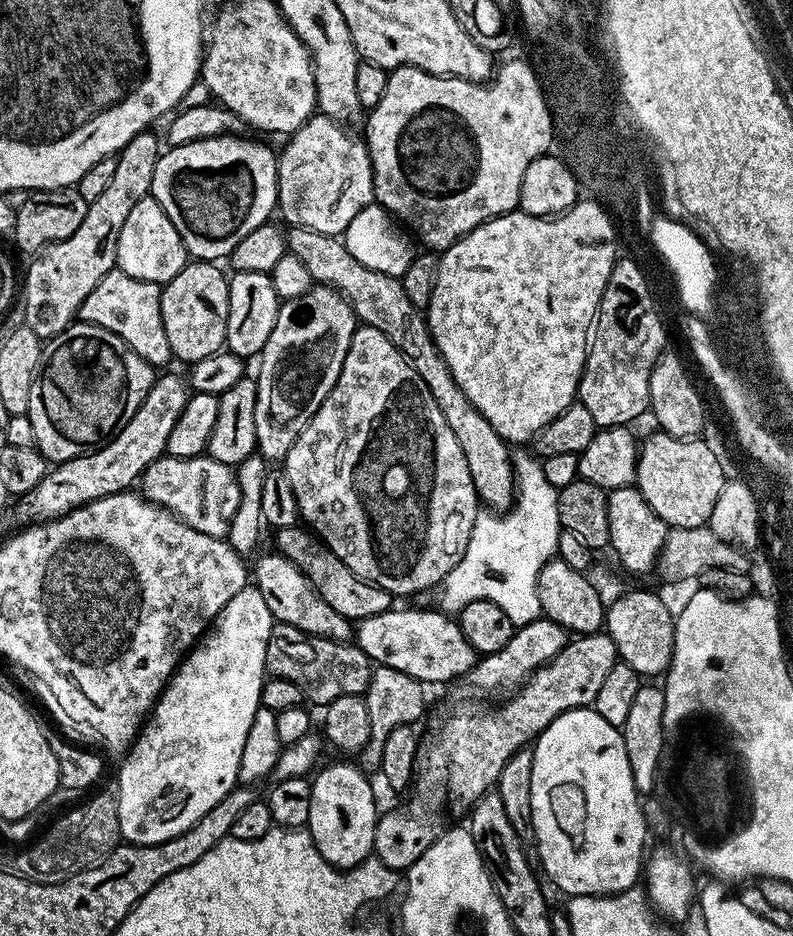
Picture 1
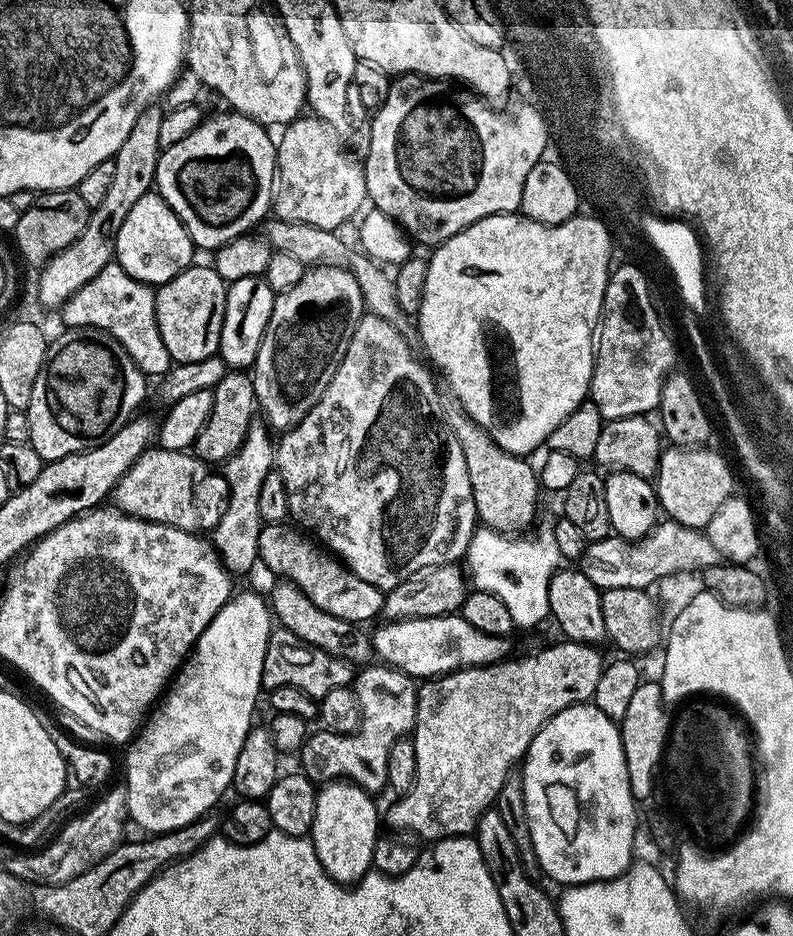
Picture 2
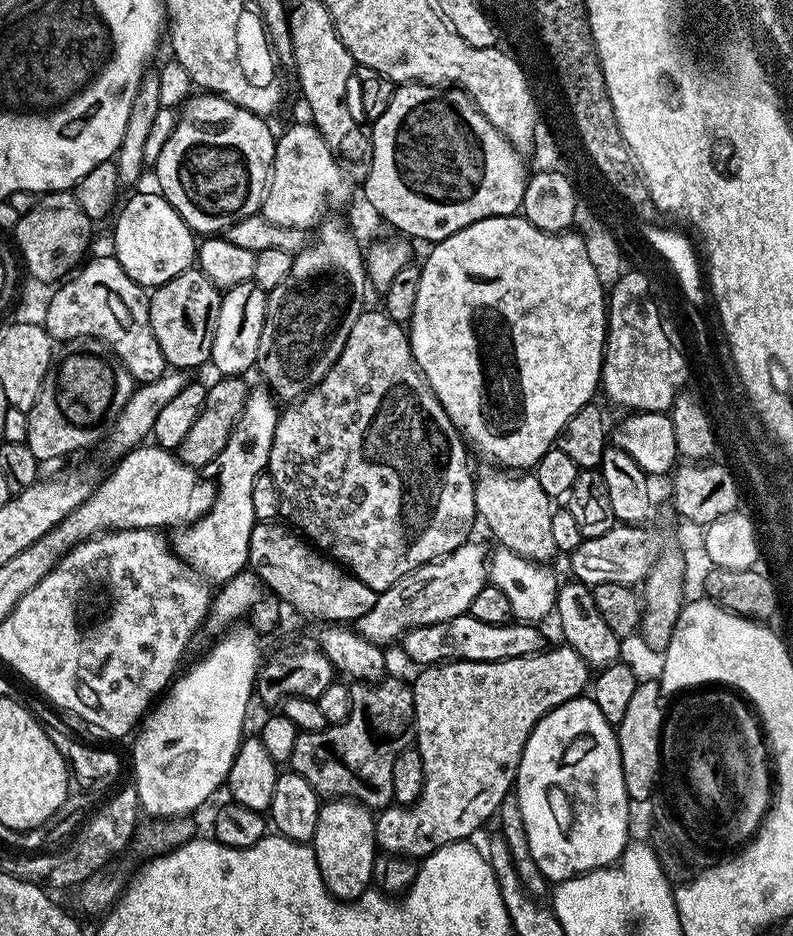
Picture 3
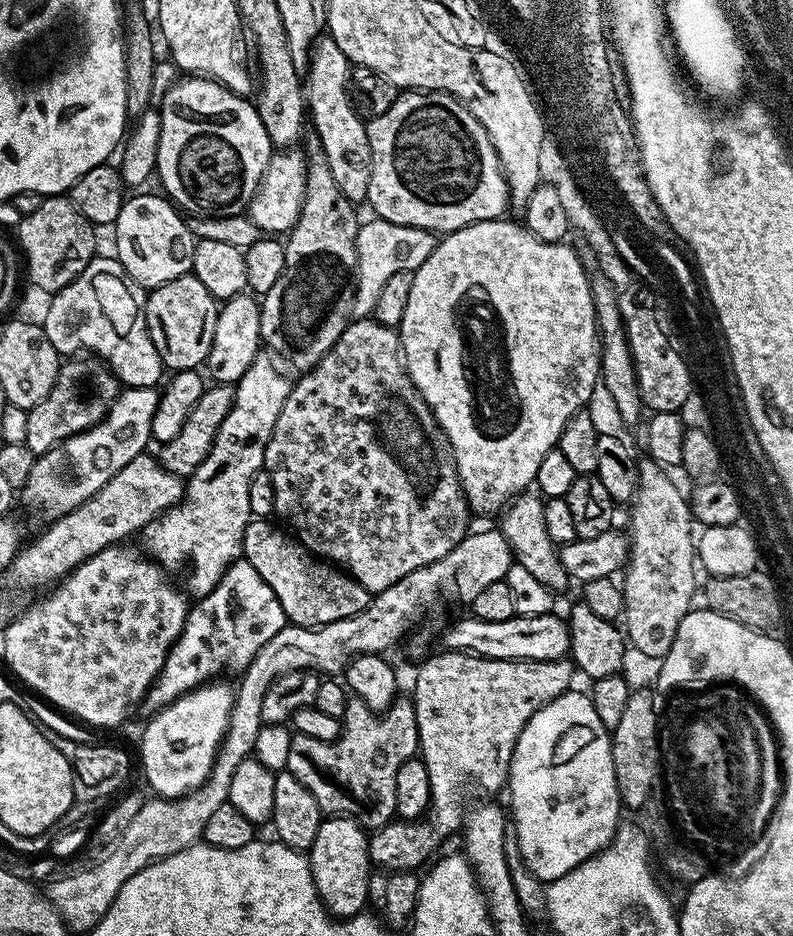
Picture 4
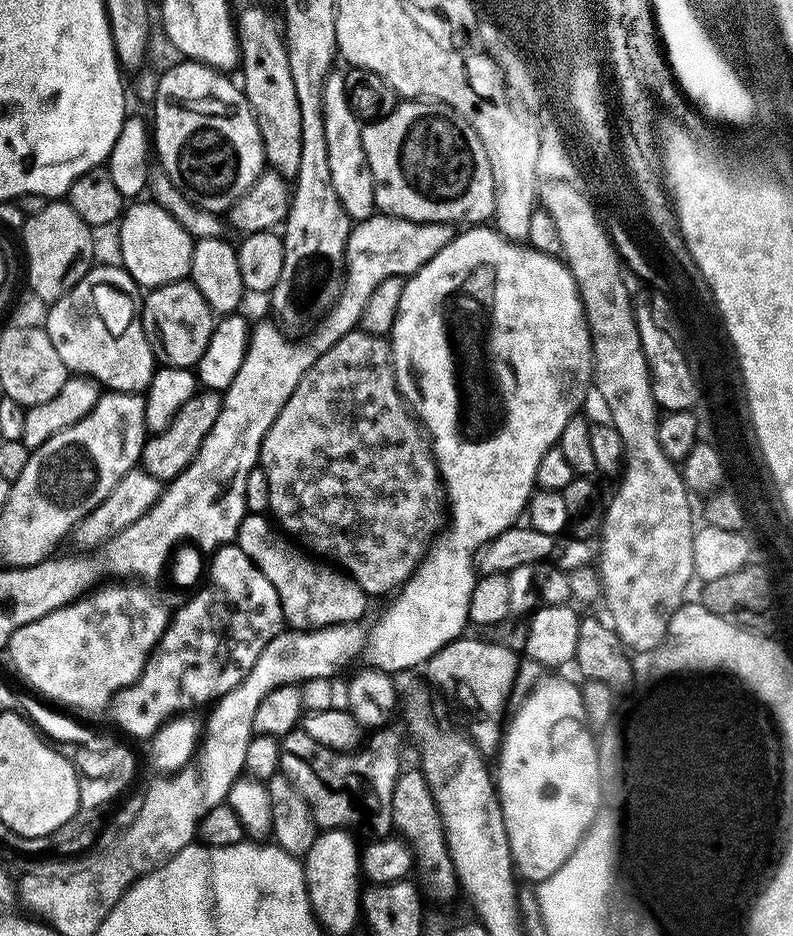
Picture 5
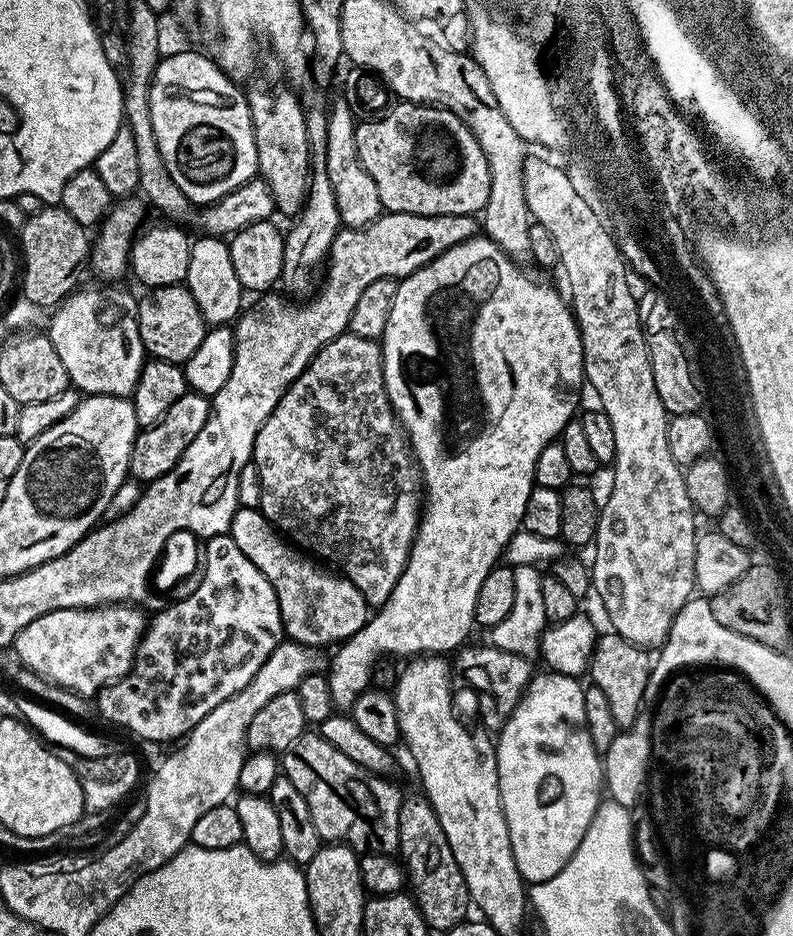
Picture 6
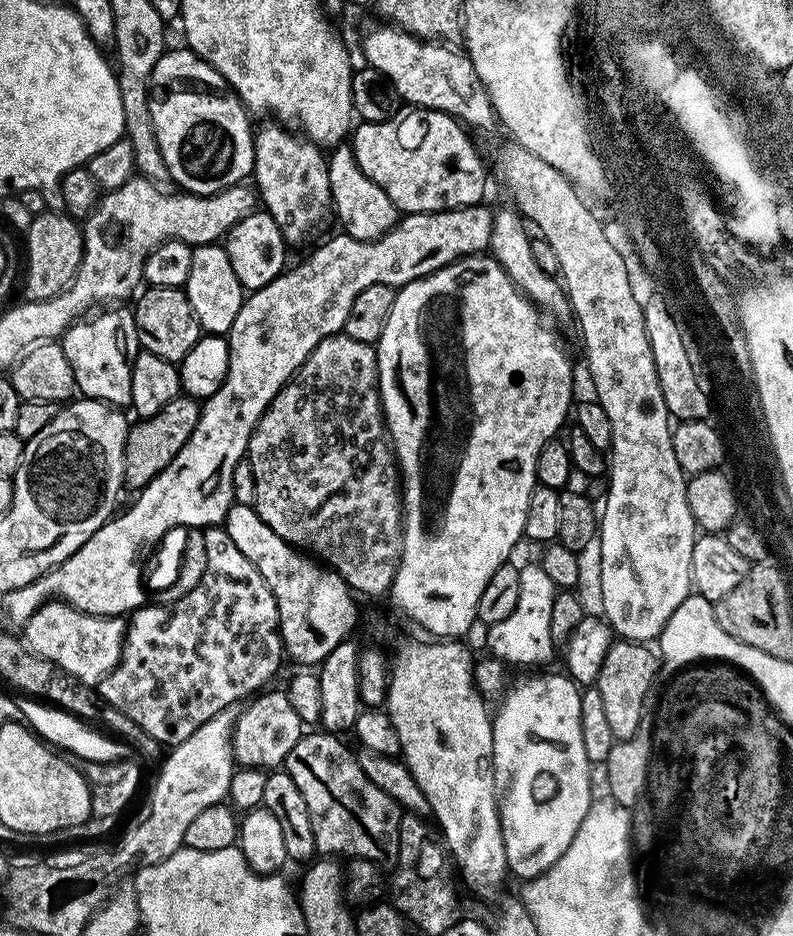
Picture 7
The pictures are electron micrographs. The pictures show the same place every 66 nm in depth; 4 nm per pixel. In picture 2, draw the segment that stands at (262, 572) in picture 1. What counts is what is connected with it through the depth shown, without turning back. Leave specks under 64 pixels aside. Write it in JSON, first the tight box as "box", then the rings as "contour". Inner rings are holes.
{"box":[270,582,373,666],"contour":[[[276,582],[270,595],[270,611],[278,621],[279,627],[290,630],[296,635],[297,640],[303,640],[306,644],[313,644],[318,650],[326,650],[331,656],[341,656],[343,660],[349,660],[353,666],[364,666],[373,659],[372,637],[359,624],[352,624],[342,618],[334,618],[334,614],[326,614],[326,610],[318,610],[302,590],[298,590],[296,584]]]}

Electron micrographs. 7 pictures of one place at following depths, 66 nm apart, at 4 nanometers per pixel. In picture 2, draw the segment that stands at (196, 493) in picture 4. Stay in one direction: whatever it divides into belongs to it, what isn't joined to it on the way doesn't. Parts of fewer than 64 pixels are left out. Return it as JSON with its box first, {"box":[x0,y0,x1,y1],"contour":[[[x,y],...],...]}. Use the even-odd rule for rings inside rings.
{"box":[210,423,274,574],"contour":[[[253,423],[240,449],[222,468],[223,478],[228,483],[228,502],[218,526],[210,533],[210,543],[220,555],[225,568],[233,574],[248,572],[252,567],[257,567],[260,558],[258,534],[262,521],[258,514],[258,494],[262,490],[262,478],[266,478],[266,474],[274,468],[274,440],[268,435],[269,429],[263,423]]]}

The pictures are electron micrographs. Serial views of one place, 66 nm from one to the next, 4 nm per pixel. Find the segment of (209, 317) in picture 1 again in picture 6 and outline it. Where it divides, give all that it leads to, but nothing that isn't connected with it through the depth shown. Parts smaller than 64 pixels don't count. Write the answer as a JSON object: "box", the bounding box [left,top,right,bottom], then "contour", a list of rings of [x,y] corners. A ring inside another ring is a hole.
{"box":[136,284,206,365],"contour":[[[184,284],[150,288],[143,294],[145,296],[141,295],[136,305],[136,317],[145,353],[158,360],[184,365],[190,354],[194,354],[194,350],[202,346],[202,338],[206,331],[202,310],[198,310],[194,294],[190,294],[190,290]]]}

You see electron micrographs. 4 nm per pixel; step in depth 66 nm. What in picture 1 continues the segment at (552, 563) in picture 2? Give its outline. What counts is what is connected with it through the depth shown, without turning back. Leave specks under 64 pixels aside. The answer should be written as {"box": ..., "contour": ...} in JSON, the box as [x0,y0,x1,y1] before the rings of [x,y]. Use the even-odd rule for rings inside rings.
{"box":[438,450,560,625],"contour":[[[516,450],[511,453],[512,470],[516,474],[516,499],[511,508],[507,509],[503,514],[497,514],[492,510],[484,510],[477,515],[474,522],[474,530],[470,534],[470,542],[466,546],[466,550],[462,554],[462,558],[458,562],[458,566],[454,566],[454,570],[450,570],[450,574],[446,574],[446,578],[439,585],[438,593],[440,592],[439,611],[445,614],[459,614],[462,609],[470,602],[475,600],[489,600],[498,606],[502,606],[502,610],[506,610],[506,614],[510,614],[510,622],[514,625],[529,624],[535,620],[541,619],[542,613],[540,603],[538,602],[538,574],[542,570],[542,566],[546,561],[553,559],[556,556],[556,547],[558,546],[558,534],[560,533],[560,519],[558,518],[558,498],[559,491],[554,486],[550,486],[550,482],[546,482],[546,474],[544,473],[543,463],[531,451]]]}

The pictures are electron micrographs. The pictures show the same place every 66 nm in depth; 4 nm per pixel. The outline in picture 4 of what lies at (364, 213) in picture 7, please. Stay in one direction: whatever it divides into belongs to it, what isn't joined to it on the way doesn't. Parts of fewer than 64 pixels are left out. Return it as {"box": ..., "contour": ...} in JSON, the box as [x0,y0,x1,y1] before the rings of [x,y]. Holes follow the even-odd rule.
{"box":[306,34,372,202],"contour":[[[324,34],[316,41],[306,73],[306,112],[314,135],[326,150],[326,162],[330,162],[330,174],[338,182],[338,190],[353,202],[367,201],[372,173],[372,155],[368,125],[356,112],[350,95],[350,65],[346,54],[338,50],[338,42]]]}

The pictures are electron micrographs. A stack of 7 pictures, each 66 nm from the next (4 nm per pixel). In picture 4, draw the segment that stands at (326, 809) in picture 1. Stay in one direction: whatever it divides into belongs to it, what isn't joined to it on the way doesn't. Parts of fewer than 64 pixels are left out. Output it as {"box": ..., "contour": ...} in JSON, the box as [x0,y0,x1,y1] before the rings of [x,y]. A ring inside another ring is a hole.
{"box":[307,816,368,920],"contour":[[[329,816],[321,819],[318,838],[314,838],[307,853],[308,863],[312,865],[314,886],[320,895],[320,903],[334,917],[348,920],[359,916],[368,904],[368,836],[349,816]]]}

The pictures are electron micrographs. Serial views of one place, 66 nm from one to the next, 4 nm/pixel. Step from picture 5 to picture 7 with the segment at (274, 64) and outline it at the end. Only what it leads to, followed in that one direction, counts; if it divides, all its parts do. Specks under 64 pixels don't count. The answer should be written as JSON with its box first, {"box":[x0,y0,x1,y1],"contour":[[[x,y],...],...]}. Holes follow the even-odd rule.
{"box":[251,122,332,246],"contour":[[[264,122],[261,128],[257,127],[254,132],[254,139],[252,142],[252,149],[254,150],[254,162],[252,163],[251,179],[256,180],[254,183],[255,191],[258,193],[259,203],[262,205],[263,211],[270,214],[270,218],[274,218],[274,222],[278,222],[278,230],[282,230],[284,235],[285,245],[292,246],[292,244],[300,244],[320,223],[323,222],[327,216],[330,216],[330,209],[332,208],[332,191],[330,191],[330,178],[328,177],[328,162],[325,153],[318,147],[317,144],[310,140],[305,140],[303,135],[297,134],[295,131],[289,130],[285,125],[279,122]]]}

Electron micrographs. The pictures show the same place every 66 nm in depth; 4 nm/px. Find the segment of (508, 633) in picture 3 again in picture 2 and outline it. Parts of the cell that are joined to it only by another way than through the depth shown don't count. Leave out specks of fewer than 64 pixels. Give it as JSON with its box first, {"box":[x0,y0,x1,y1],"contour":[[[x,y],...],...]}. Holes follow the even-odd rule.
{"box":[371,614,512,678],"contour":[[[458,614],[435,616],[434,618],[410,618],[409,620],[388,620],[377,632],[371,633],[373,653],[389,668],[397,668],[399,672],[413,678],[435,678],[457,672],[463,668],[487,668],[489,664],[499,664],[509,659],[512,640],[506,636],[482,634],[482,630],[474,630],[466,618]]]}

